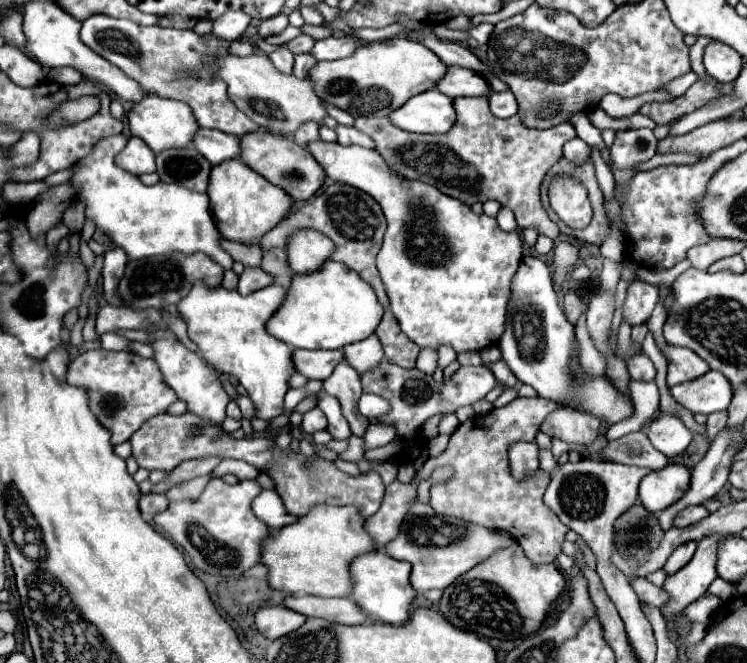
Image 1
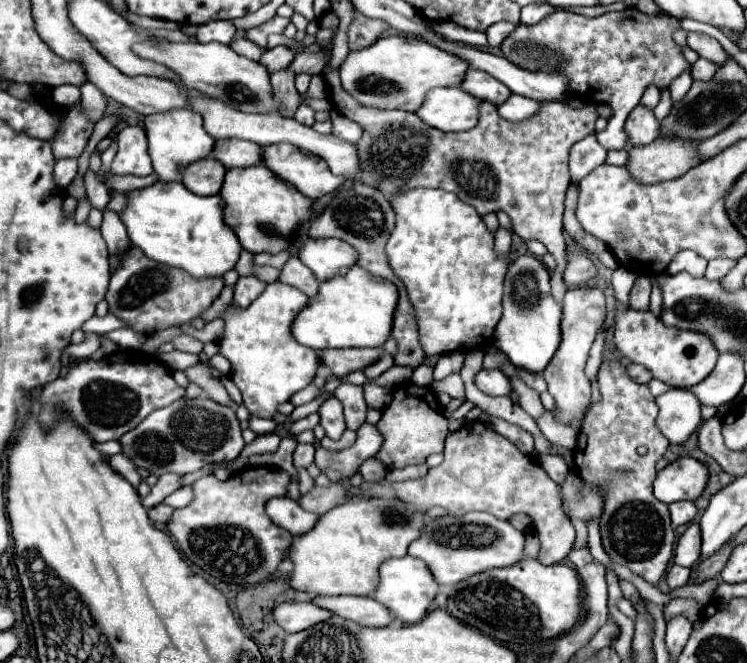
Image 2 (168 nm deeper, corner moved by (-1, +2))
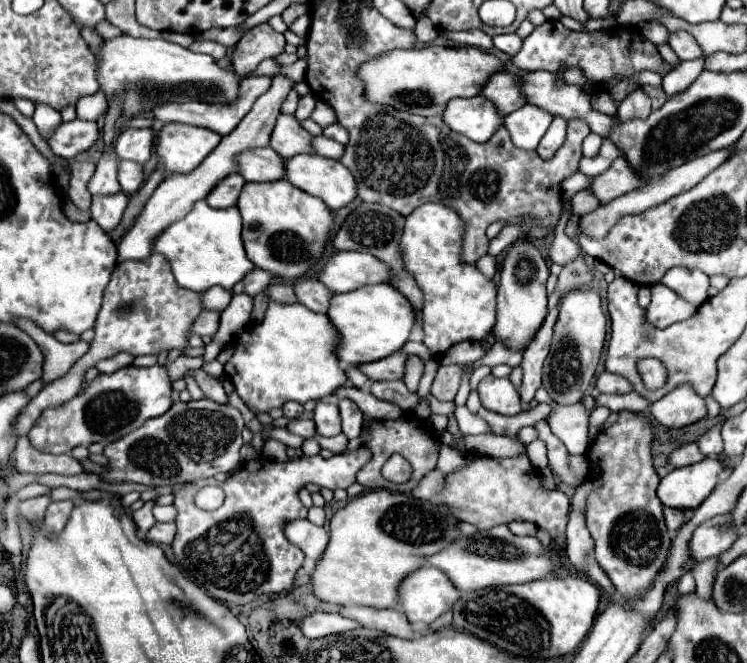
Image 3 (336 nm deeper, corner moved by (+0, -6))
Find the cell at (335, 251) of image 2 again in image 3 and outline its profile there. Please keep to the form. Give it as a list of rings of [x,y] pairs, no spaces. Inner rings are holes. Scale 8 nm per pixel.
[[[336,251],[328,257],[318,279],[328,285],[332,293],[346,293],[362,285],[388,281],[388,267],[380,265],[370,253]]]

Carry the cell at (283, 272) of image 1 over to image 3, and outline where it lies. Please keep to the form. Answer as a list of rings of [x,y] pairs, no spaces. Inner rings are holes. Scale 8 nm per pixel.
[[[300,279],[294,283],[294,293],[302,305],[316,313],[328,311],[328,301],[332,297],[332,291],[328,291],[320,281],[314,279]]]

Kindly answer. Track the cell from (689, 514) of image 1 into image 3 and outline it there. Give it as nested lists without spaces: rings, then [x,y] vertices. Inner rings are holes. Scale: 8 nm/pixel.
[[[664,507],[664,517],[666,517],[666,525],[668,525],[668,531],[670,533],[676,533],[686,523],[686,517],[684,517],[684,511],[682,509]]]

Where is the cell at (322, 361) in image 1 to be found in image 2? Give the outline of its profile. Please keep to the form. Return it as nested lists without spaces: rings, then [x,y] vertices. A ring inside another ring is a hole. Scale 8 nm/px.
[[[381,347],[375,349],[325,349],[319,353],[321,361],[331,367],[337,377],[345,377],[351,371],[361,371],[375,363],[383,353]]]

